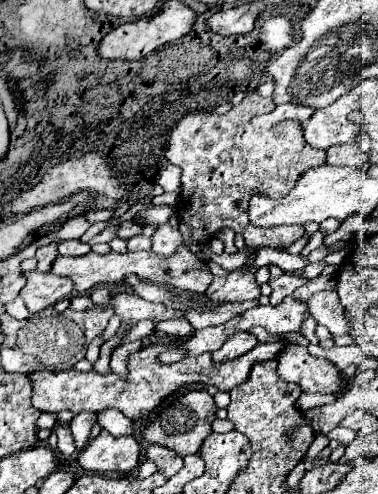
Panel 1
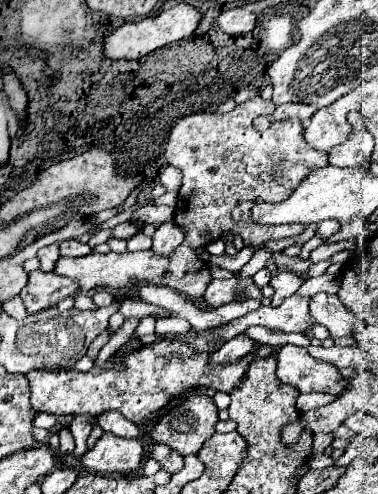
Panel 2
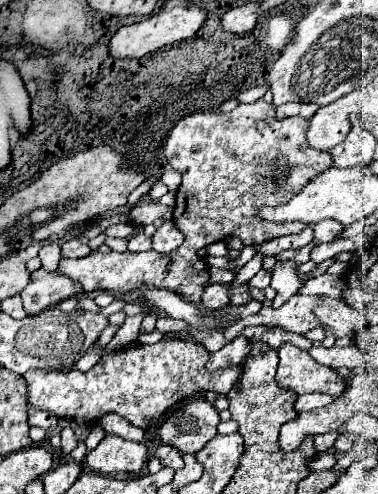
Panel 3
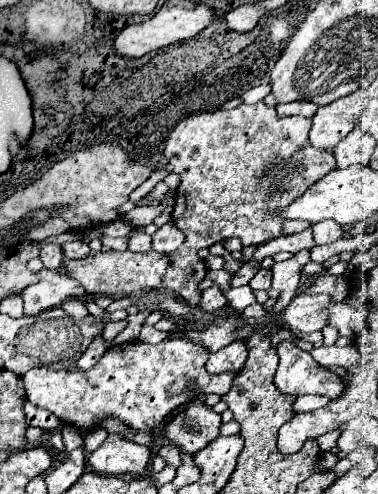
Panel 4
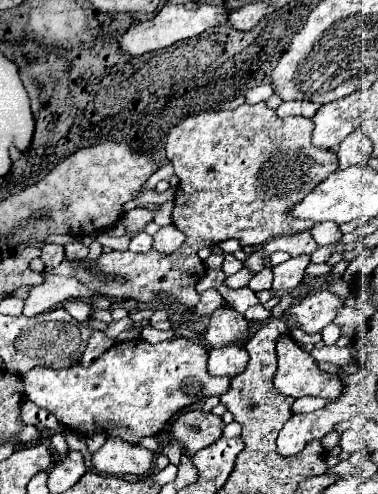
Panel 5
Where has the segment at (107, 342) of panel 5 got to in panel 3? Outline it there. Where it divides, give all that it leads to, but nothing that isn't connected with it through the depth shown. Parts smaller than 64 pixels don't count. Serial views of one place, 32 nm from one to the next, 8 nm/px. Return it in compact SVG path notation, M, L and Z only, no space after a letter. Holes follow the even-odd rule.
M90 348L90 350L76 362L76 368L78 368L80 372L88 372L88 370L100 360L100 352L102 352L102 348Z

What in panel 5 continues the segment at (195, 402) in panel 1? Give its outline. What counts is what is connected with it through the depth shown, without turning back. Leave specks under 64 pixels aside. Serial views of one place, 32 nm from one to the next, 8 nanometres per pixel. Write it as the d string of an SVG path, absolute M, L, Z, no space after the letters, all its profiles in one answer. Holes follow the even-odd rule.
M198 404L188 406L188 410L182 410L174 424L170 426L168 434L172 440L180 442L186 454L196 454L198 450L210 446L216 442L222 434L224 422L220 416L212 412L204 412L198 408Z

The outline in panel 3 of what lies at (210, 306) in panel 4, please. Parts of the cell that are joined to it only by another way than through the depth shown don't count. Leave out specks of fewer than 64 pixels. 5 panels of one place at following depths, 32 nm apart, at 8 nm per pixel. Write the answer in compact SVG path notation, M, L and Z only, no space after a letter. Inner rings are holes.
M218 282L210 284L210 286L206 288L204 296L202 296L202 304L204 304L208 310L218 310L218 308L230 304L230 294L228 294L228 292L230 292L232 288L234 288L234 282L230 282L230 284L218 284Z

